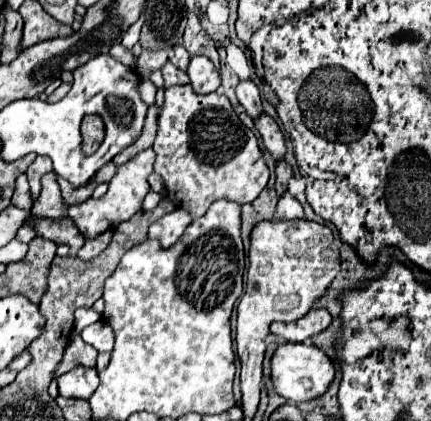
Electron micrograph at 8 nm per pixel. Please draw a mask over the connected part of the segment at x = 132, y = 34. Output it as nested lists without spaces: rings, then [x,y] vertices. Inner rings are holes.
[[[141,17],[137,23],[133,23],[133,25],[129,27],[129,31],[125,33],[125,37],[123,37],[123,41],[121,41],[121,45],[123,45],[125,49],[133,49],[133,45],[135,45],[135,43],[137,43],[137,39],[139,39],[141,25],[143,25],[143,17]]]

